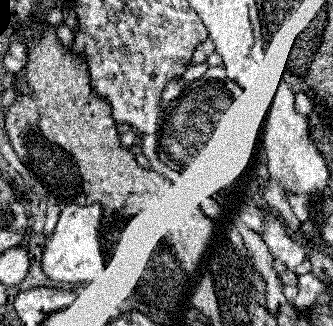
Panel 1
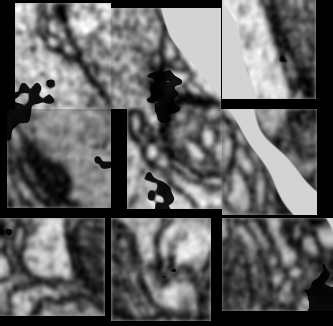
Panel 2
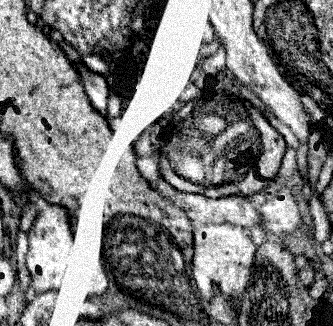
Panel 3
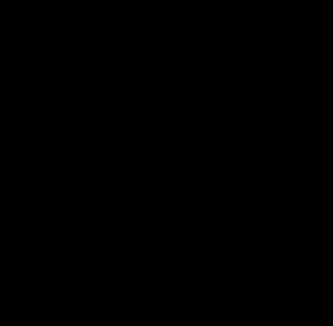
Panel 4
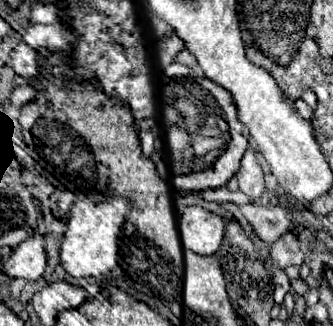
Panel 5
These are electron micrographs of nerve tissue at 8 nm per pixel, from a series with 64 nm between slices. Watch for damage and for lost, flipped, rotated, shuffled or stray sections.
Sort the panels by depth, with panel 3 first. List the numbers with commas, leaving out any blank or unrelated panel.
3, 2, 1, 5

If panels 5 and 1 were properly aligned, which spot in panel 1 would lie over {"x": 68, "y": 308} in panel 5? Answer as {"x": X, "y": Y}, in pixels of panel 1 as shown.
{"x": 51, "y": 308}

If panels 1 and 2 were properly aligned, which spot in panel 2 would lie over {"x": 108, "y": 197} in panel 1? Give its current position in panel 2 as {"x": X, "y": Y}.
{"x": 100, "y": 199}

